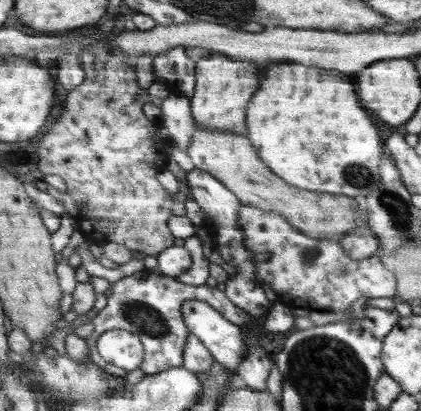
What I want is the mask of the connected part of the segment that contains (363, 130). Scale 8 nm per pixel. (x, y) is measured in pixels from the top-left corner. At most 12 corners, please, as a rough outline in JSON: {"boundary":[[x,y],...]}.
{"boundary":[[277,64],[247,137],[283,180],[366,197],[381,140],[341,72]]}

